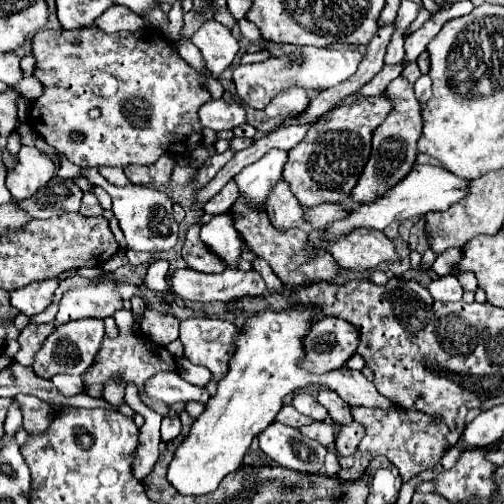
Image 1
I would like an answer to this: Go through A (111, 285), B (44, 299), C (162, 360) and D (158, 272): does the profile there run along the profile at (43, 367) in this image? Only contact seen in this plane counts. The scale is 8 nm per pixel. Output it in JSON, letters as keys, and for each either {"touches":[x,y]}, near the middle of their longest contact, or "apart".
{"A":{"touches":[80,318]},"B":"apart","C":{"touches":[94,356]},"D":"apart"}

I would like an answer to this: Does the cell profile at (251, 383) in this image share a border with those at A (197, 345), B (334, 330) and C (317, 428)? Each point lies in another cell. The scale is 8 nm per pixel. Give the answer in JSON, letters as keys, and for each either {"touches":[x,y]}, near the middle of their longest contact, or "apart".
{"A":{"touches":[230,354]},"B":{"touches":[303,351]},"C":"apart"}

